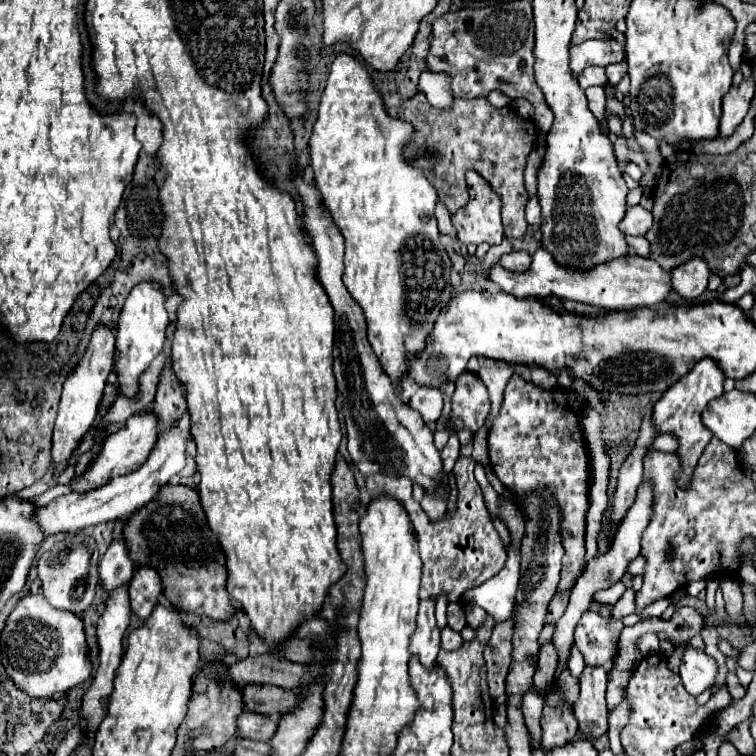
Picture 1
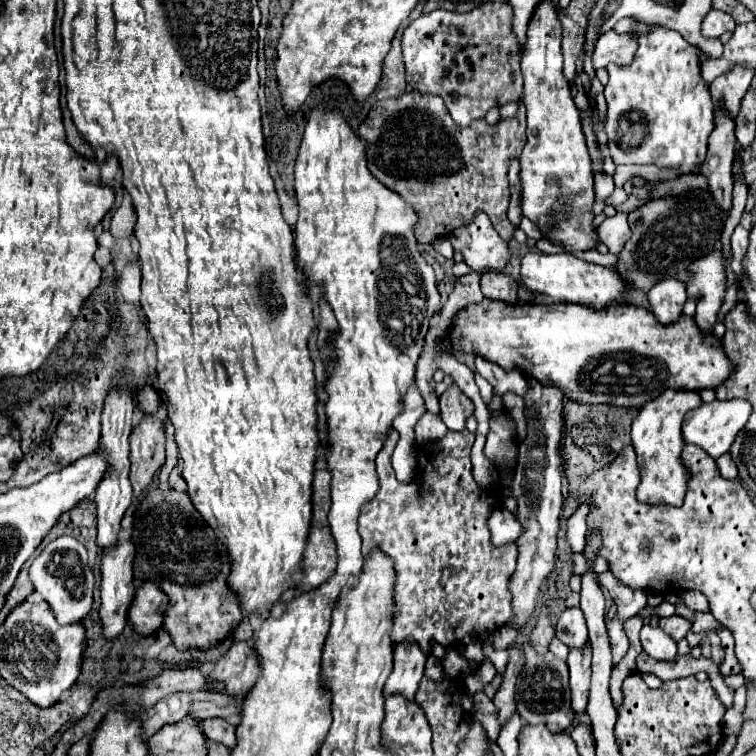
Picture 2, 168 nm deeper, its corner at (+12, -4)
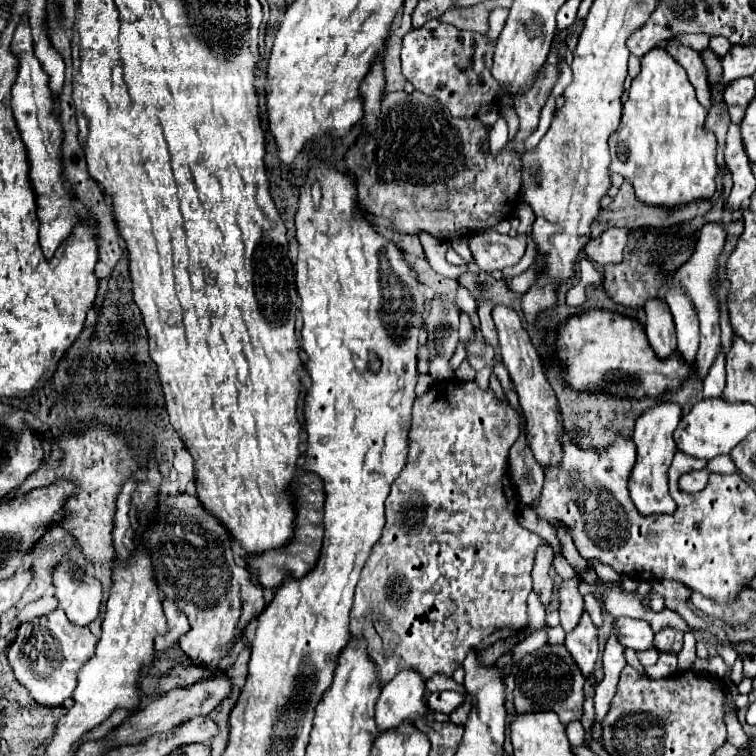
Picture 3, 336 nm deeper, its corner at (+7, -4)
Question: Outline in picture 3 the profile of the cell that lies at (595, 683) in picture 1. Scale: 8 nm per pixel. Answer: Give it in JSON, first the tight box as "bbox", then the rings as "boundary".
{"bbox":[565,614,599,678],"boundary":[[[583,614],[581,624],[573,632],[567,634],[565,648],[571,652],[573,660],[577,662],[579,670],[583,672],[583,676],[589,678],[595,668],[599,648],[597,648],[597,628],[593,626],[593,622],[589,620],[587,614]]]}

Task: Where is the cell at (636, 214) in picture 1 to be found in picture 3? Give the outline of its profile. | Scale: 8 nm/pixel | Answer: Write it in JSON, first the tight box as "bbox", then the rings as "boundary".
{"bbox":[585,228,627,264],"boundary":[[[609,228],[599,238],[589,240],[585,246],[585,254],[589,260],[599,264],[615,264],[623,260],[623,252],[627,246],[627,230],[625,228]]]}

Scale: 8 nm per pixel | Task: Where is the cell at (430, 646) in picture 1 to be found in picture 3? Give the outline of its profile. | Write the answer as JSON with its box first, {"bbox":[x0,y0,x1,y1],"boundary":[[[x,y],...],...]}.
{"bbox":[375,668,425,730],"boundary":[[[405,668],[383,686],[383,692],[377,700],[375,720],[379,730],[389,730],[401,724],[403,720],[415,722],[425,714],[423,704],[425,678],[415,668]]]}

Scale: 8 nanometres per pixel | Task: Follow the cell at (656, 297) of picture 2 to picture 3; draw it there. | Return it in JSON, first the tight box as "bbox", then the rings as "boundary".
{"bbox":[645,298,677,358],"boundary":[[[651,298],[645,304],[647,310],[647,322],[645,332],[647,338],[657,352],[657,356],[667,358],[677,350],[677,338],[675,338],[675,324],[673,314],[665,302],[665,298]]]}

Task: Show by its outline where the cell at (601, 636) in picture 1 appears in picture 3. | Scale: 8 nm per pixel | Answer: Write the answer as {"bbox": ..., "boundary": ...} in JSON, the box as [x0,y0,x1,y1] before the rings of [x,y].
{"bbox":[559,580,585,632],"boundary":[[[569,580],[569,582],[561,584],[559,600],[561,600],[561,606],[559,606],[561,626],[563,626],[565,632],[571,632],[579,624],[579,620],[585,612],[583,610],[583,596],[579,594],[575,580]]]}

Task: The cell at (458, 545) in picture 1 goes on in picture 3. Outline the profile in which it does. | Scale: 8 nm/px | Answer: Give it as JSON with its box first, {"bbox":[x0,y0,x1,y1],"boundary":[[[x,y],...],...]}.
{"bbox":[351,382,547,682],"boundary":[[[441,382],[433,384],[427,394],[415,398],[413,404],[413,422],[409,430],[409,452],[407,464],[391,484],[391,494],[385,502],[385,528],[379,542],[373,546],[369,560],[361,572],[359,584],[355,588],[355,600],[351,608],[351,632],[361,632],[369,640],[369,652],[373,652],[373,660],[377,660],[377,668],[381,668],[381,680],[389,682],[401,668],[417,668],[423,678],[431,678],[433,674],[441,672],[451,676],[455,666],[463,662],[469,650],[481,652],[487,646],[495,644],[497,640],[505,640],[517,634],[527,624],[527,596],[533,590],[533,560],[539,546],[545,546],[547,540],[537,536],[535,532],[523,528],[517,522],[515,504],[517,496],[513,484],[507,476],[507,456],[509,448],[519,436],[519,418],[517,412],[509,406],[509,402],[499,402],[491,390],[477,388],[475,382]]]}

